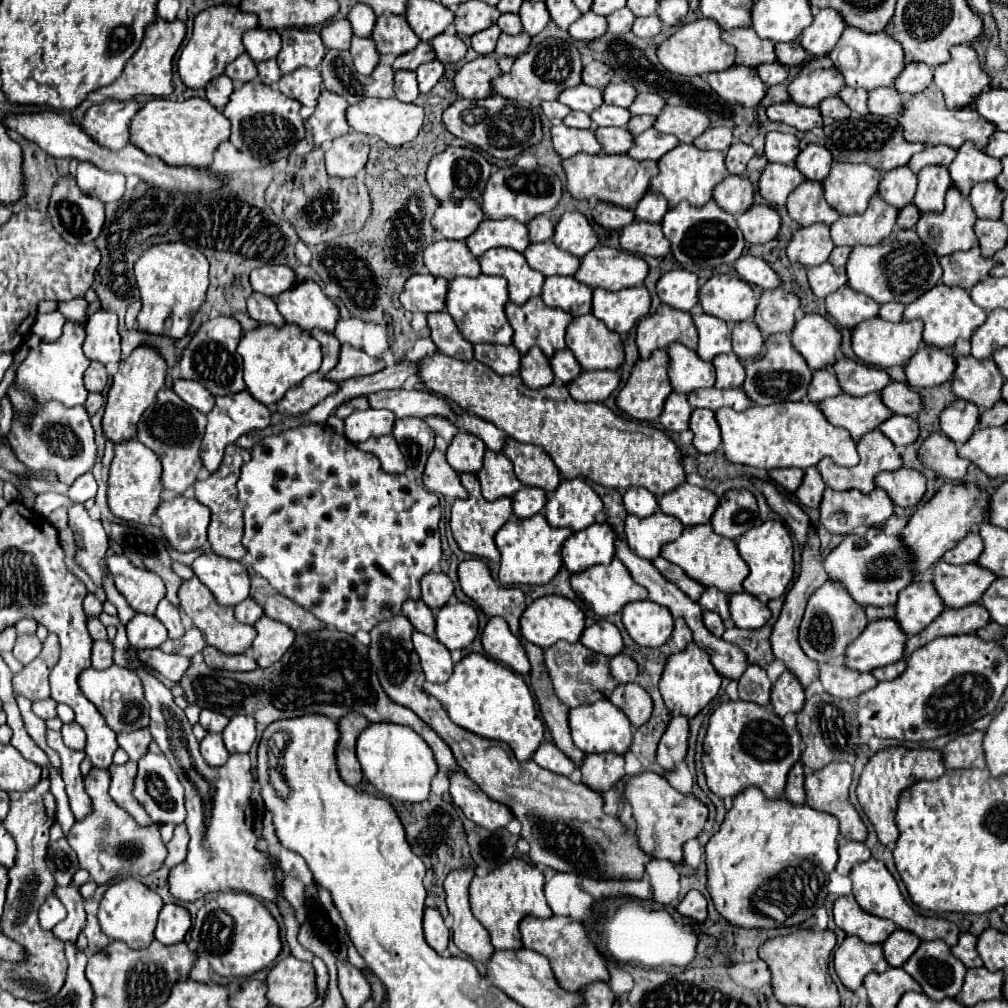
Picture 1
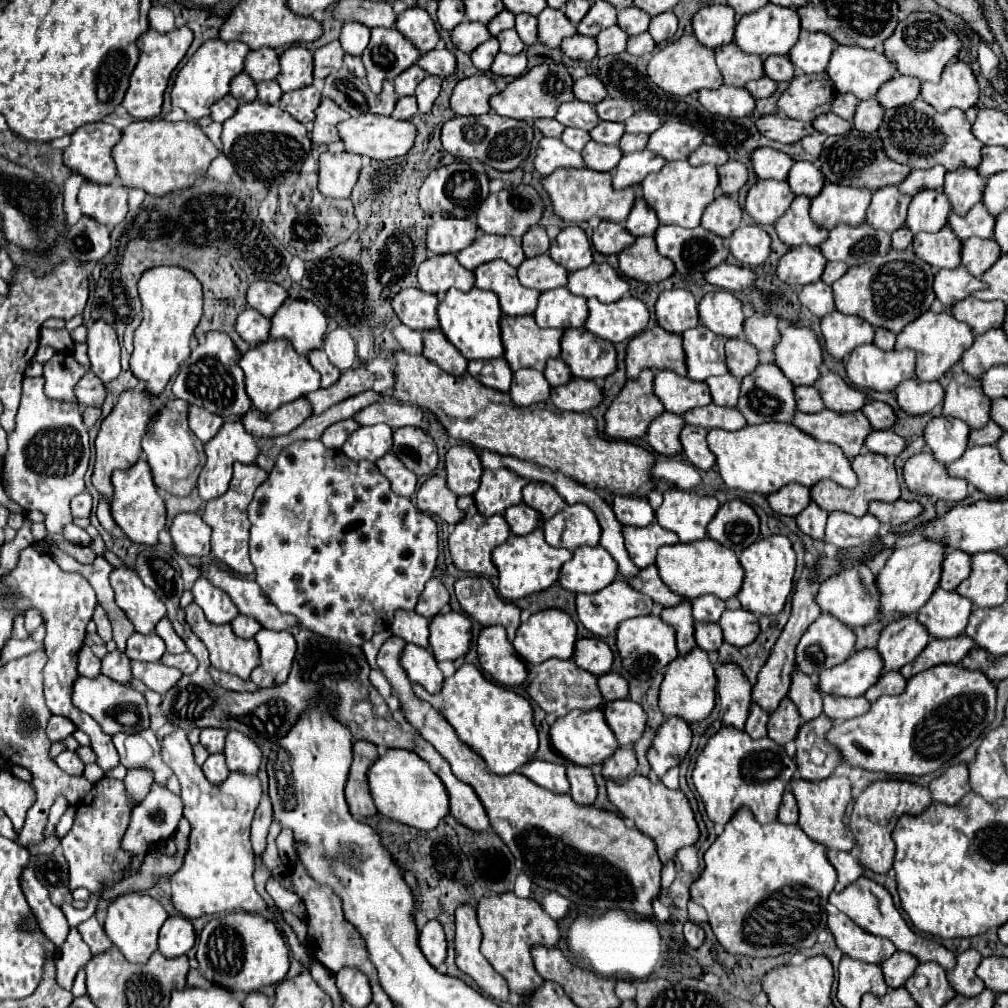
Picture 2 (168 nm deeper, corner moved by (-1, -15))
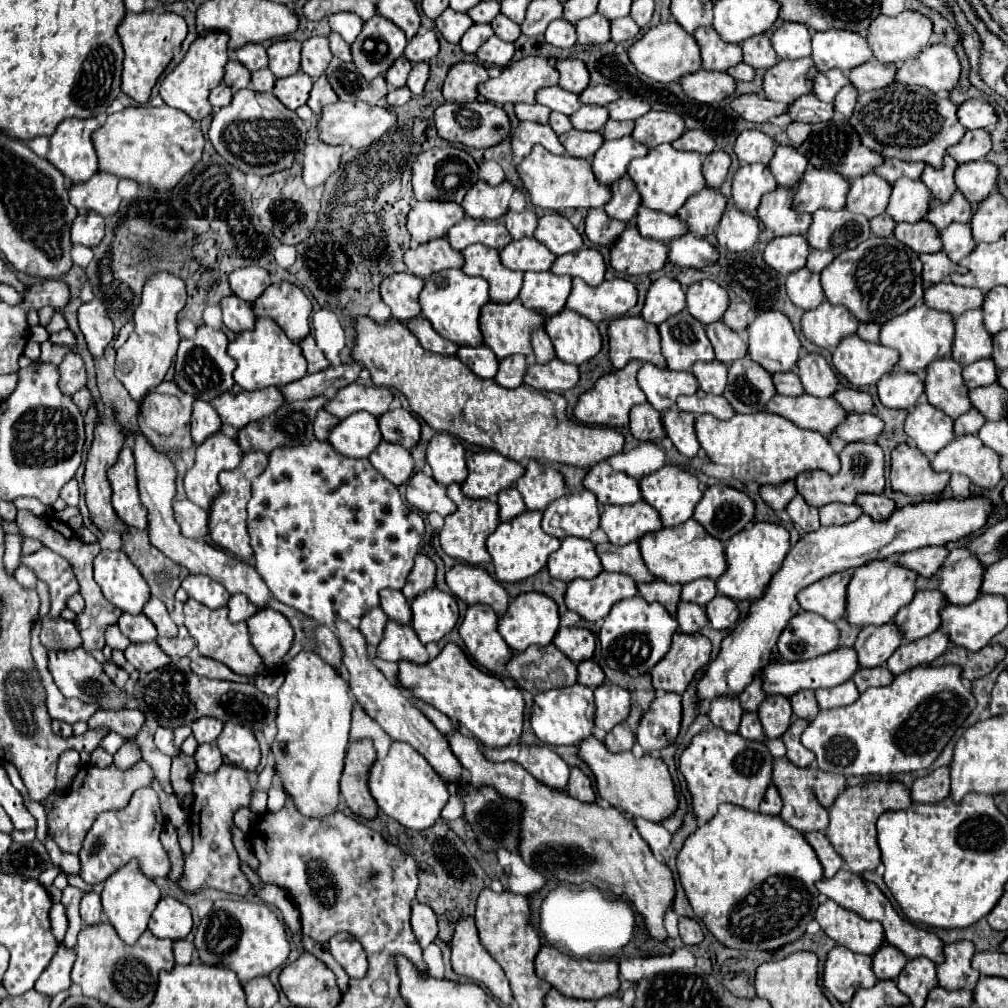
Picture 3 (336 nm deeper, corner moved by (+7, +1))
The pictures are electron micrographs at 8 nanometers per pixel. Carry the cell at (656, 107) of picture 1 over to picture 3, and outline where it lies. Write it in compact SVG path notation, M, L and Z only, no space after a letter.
M619 98L607 106L611 120L637 120L647 114L651 106L639 98Z

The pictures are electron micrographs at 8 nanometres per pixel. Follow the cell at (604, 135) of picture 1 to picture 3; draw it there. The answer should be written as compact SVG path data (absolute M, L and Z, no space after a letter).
M569 130L565 134L559 136L561 144L565 146L569 156L575 158L593 158L593 154L601 148L601 144L605 142L601 132L581 132L581 130Z

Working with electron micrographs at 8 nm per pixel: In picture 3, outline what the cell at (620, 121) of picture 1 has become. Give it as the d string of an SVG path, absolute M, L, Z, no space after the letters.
M581 106L573 116L573 128L577 130L601 130L605 126L605 122L609 120L609 112L605 106Z

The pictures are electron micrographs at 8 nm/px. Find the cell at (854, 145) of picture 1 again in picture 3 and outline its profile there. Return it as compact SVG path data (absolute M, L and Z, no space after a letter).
M849 120L843 122L819 122L813 126L813 132L809 134L809 138L805 140L805 146L799 148L801 154L805 154L809 158L809 164L815 168L825 168L825 170L833 170L839 172L841 176L845 176L847 180L853 180L857 176L869 174L873 172L879 164L885 162L885 158L877 152L873 152L871 148L865 148L861 144L861 138L857 134L857 130L849 124Z

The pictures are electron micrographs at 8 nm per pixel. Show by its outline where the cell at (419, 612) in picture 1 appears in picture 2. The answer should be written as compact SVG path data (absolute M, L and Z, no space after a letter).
M401 610L397 612L393 624L391 624L391 632L399 638L403 638L405 642L417 644L417 646L429 646L429 620L419 616L417 612L407 612Z

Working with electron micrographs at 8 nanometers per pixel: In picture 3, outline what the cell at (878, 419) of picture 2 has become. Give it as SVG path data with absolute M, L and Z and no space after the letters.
M839 388L833 398L849 412L849 414L865 414L873 410L873 398L869 392L859 390L859 388Z

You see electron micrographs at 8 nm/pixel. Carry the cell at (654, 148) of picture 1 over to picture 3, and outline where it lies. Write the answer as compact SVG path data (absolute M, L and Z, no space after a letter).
M631 136L617 138L603 142L603 146L593 156L593 172L599 182L613 184L613 180L619 180L633 158L645 156L649 148L645 144L637 144Z

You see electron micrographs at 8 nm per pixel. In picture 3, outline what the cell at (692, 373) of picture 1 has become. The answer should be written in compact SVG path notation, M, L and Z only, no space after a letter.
M653 364L641 366L637 382L649 404L659 412L675 406L677 396L693 394L699 390L699 384L691 372L675 372L669 368L657 368Z

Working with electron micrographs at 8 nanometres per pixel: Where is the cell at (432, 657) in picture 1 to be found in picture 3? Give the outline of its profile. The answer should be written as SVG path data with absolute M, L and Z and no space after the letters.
M387 622L385 626L385 636L381 644L377 646L377 656L389 662L401 662L409 660L415 664L427 664L431 658L417 638L415 630L411 624L397 624L397 622Z

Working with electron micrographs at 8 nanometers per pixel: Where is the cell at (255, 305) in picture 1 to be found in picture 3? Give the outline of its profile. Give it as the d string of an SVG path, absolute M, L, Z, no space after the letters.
M227 296L221 300L221 310L223 310L223 322L229 330L233 332L245 332L255 326L255 314L253 306L237 296Z

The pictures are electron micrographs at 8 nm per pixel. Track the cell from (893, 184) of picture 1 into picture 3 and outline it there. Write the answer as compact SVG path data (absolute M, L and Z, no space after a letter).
M871 172L851 182L845 208L849 208L849 212L875 218L877 214L885 212L889 196L891 196L891 184L881 180L881 176L877 176L875 172Z

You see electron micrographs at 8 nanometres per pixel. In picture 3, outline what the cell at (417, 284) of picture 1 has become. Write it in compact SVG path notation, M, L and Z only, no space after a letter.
M401 272L389 276L389 280L381 282L381 298L391 308L393 318L411 320L421 314L419 294L423 290L425 280L413 276L411 272Z

